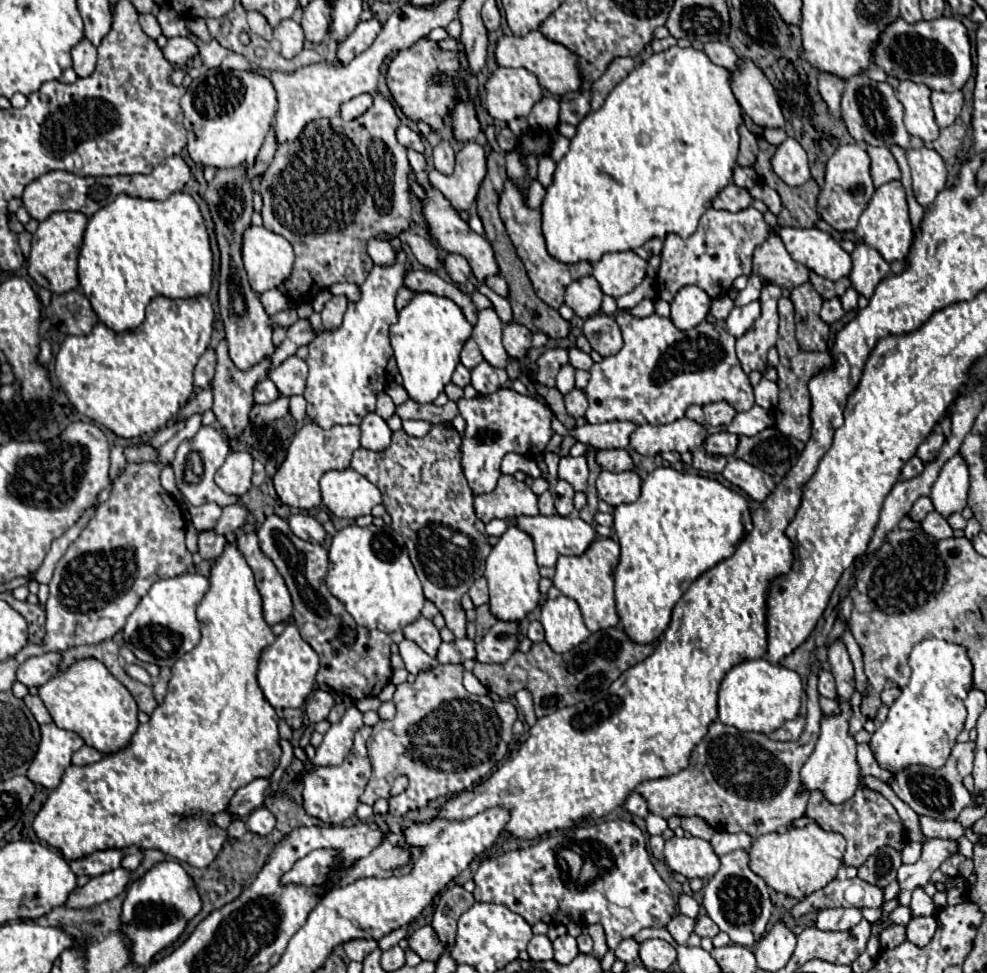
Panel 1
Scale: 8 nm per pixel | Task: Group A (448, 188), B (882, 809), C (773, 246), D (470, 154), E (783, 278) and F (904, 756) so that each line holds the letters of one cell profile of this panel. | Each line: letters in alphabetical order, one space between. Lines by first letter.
A D
B
C E
F

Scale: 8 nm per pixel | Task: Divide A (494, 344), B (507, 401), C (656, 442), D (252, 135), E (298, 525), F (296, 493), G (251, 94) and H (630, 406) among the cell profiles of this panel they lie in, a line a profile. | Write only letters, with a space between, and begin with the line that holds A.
A
B
C
D G
E
F
H

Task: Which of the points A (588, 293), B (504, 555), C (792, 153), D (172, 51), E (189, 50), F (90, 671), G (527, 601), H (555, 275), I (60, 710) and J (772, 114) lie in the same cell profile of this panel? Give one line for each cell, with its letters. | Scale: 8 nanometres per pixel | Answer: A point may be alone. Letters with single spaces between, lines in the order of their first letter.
A
B G
C
D E
F I
H
J

